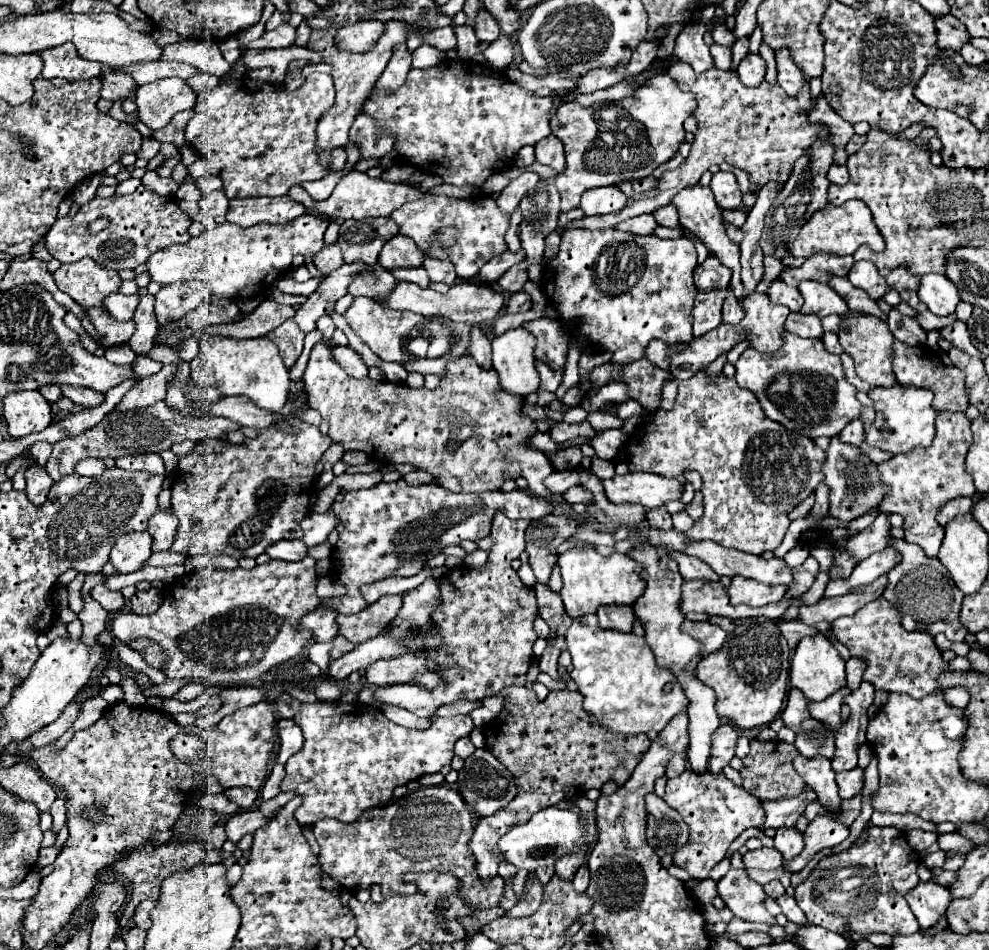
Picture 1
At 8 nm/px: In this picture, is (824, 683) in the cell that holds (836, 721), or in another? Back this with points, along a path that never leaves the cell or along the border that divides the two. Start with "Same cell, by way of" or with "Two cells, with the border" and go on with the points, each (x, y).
Two cells, with the border (809, 701), (825, 701), (826, 698), (829, 698), (830, 696), (832, 696), (832, 694), (838, 693), (838, 690), (844, 688)

